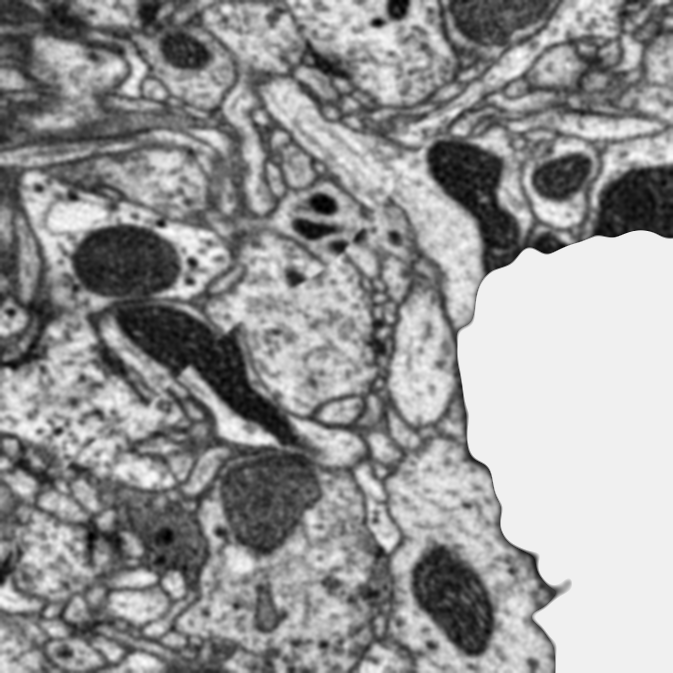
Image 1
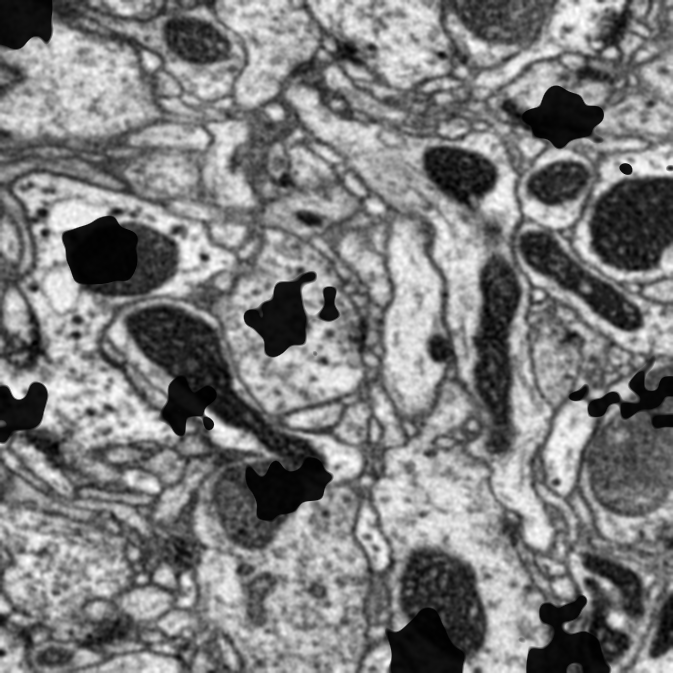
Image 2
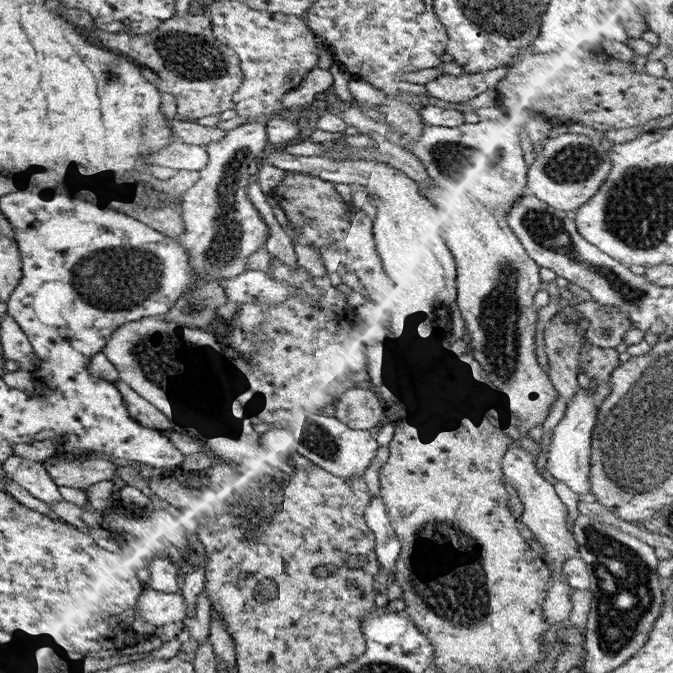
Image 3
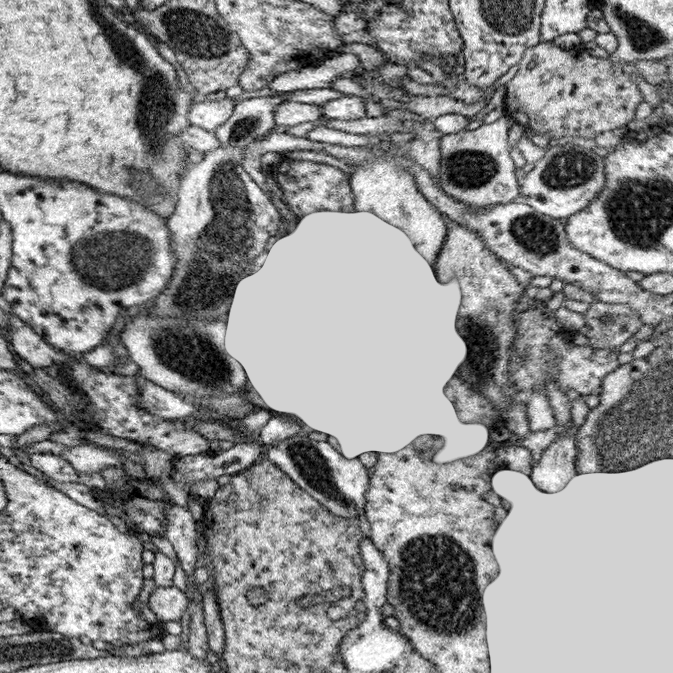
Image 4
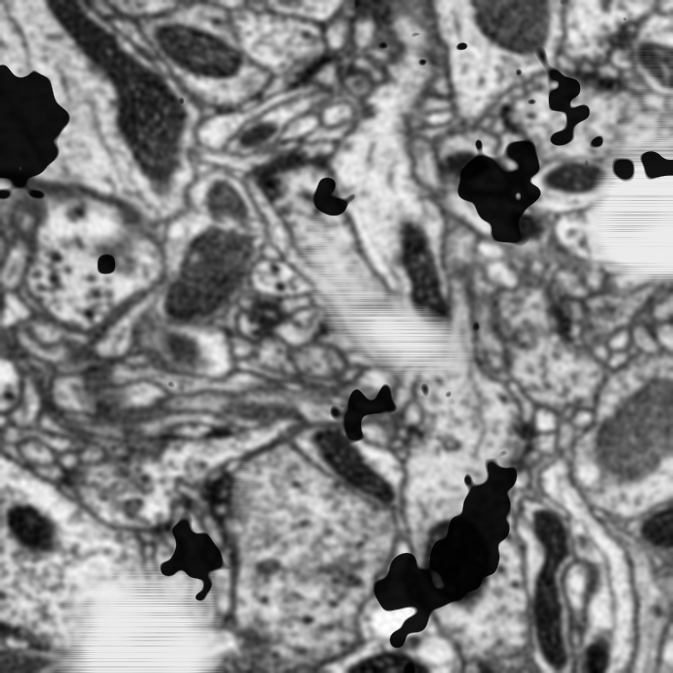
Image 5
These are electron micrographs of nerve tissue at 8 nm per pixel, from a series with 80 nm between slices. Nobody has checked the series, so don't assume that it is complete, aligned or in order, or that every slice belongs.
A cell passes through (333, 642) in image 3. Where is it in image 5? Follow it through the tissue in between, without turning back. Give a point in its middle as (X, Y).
(286, 513)

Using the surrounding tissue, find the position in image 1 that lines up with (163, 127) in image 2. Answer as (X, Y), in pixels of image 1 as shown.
(157, 134)

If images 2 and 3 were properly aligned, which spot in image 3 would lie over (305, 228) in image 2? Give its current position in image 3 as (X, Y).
(298, 245)

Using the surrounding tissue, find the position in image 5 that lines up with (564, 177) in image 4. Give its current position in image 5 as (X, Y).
(564, 182)

